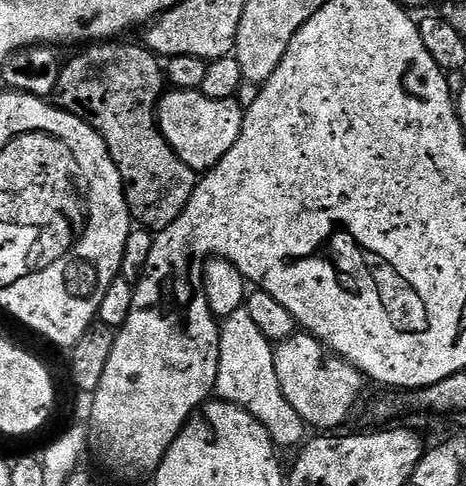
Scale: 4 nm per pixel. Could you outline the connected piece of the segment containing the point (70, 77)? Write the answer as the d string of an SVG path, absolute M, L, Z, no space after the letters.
M95 42L84 47L66 65L59 69L59 81L53 93L59 107L83 117L105 138L109 154L123 179L123 189L131 215L140 225L152 230L168 228L185 210L197 183L197 173L169 146L161 134L157 119L159 98L165 91L165 68L160 57L150 48L139 44L119 44L123 42Z

